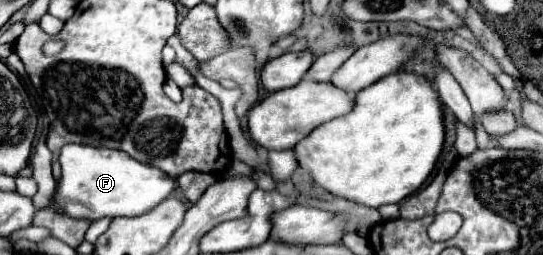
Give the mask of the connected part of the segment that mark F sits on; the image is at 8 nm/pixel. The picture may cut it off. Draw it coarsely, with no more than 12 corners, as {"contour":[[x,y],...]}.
{"contour":[[67,144],[49,206],[139,216],[175,180],[123,150]]}

